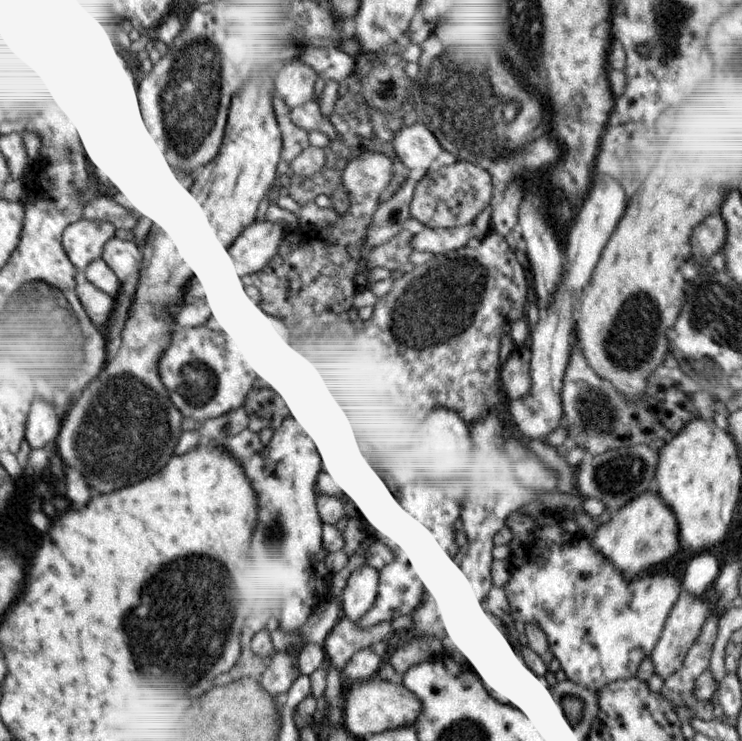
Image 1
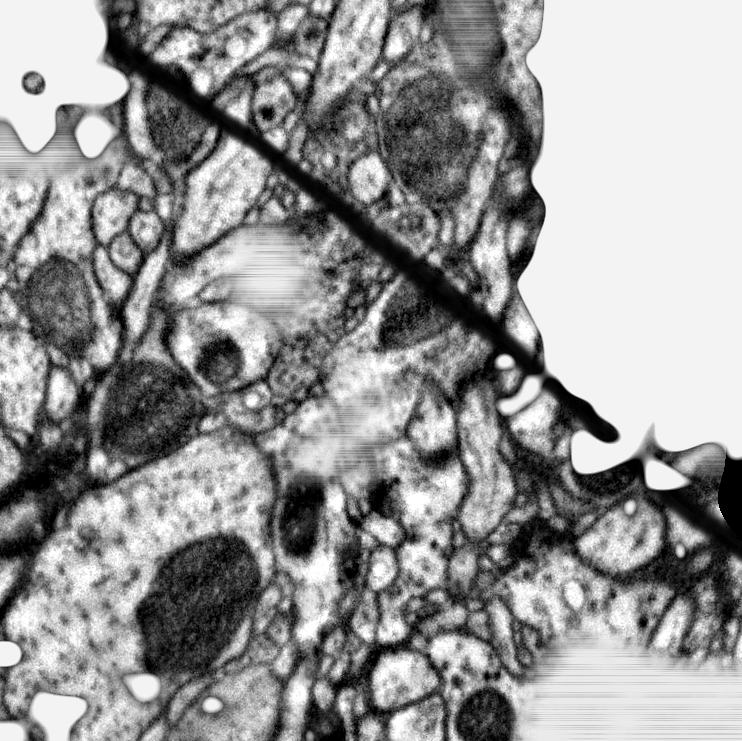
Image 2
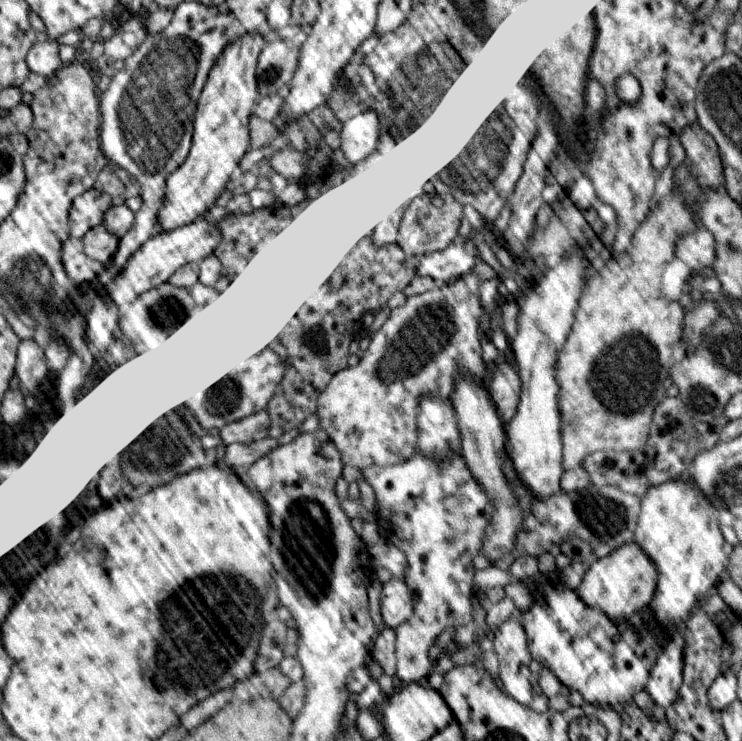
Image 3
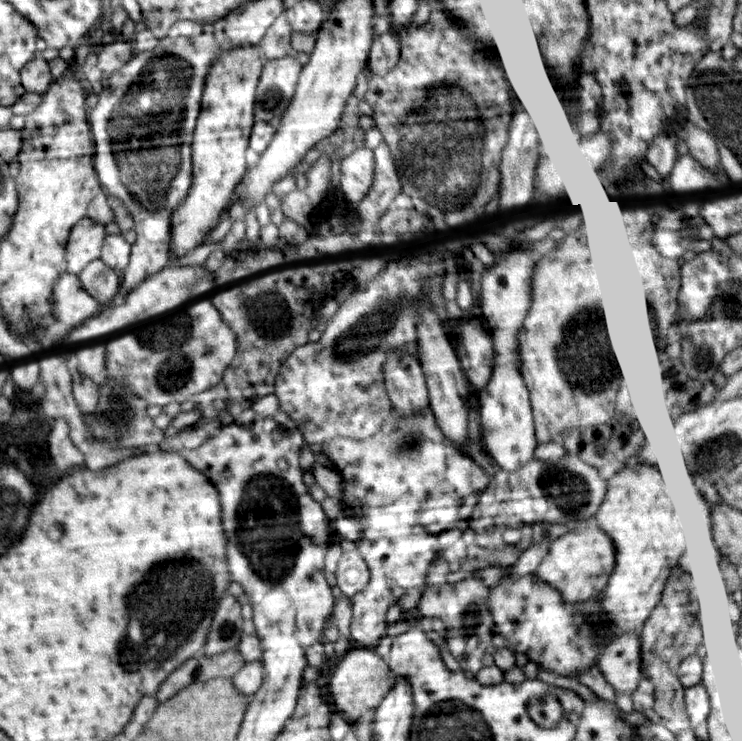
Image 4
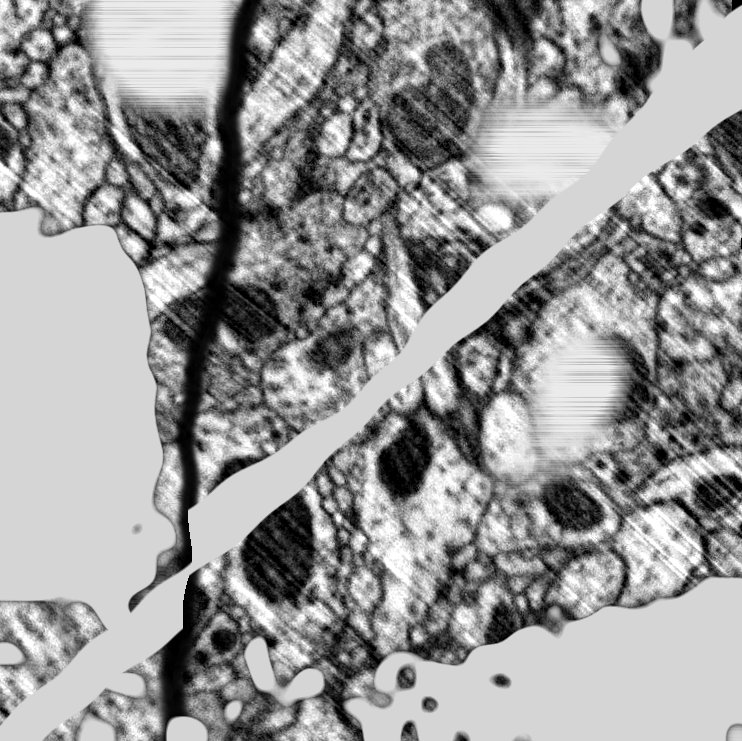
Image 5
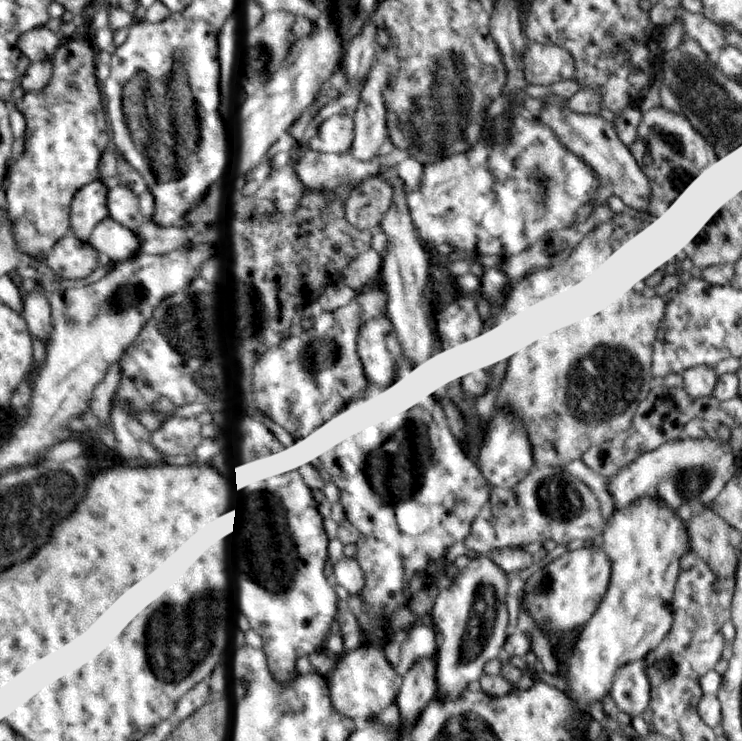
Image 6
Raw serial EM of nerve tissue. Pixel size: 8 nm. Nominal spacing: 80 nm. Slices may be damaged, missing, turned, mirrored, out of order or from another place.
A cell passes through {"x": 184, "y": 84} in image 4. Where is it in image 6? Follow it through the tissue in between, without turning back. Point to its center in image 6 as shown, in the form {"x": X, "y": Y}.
{"x": 163, "y": 98}

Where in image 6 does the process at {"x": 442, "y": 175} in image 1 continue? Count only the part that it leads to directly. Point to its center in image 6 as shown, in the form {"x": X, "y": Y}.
{"x": 366, "y": 204}

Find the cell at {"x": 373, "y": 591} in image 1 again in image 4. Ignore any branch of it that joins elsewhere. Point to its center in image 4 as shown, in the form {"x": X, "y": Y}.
{"x": 353, "y": 575}

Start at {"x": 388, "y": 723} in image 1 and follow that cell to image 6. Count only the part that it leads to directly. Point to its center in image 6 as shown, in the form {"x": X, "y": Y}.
{"x": 364, "y": 682}

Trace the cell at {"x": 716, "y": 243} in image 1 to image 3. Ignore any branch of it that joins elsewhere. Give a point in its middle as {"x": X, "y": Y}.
{"x": 698, "y": 251}

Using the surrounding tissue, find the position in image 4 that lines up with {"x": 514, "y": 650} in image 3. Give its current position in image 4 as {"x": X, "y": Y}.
{"x": 471, "y": 621}

